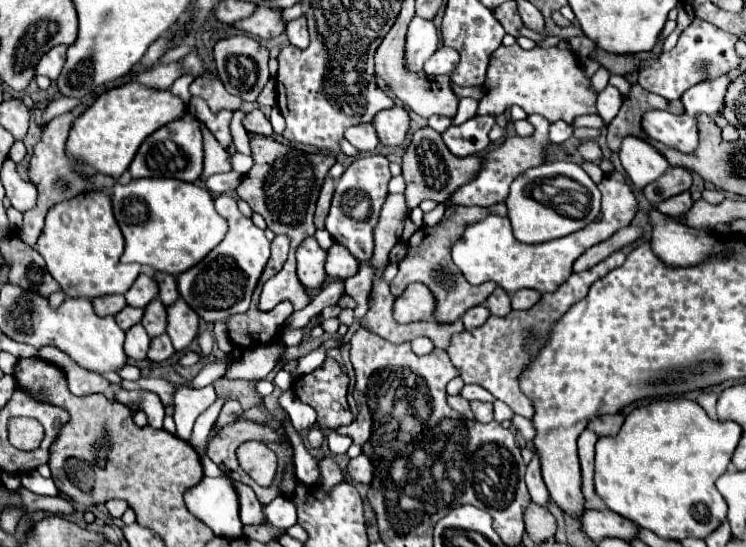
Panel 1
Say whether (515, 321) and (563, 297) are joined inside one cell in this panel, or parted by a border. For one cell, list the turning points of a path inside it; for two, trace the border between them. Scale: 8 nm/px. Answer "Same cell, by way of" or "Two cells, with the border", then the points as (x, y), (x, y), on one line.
Same cell, by way of (541, 315)

